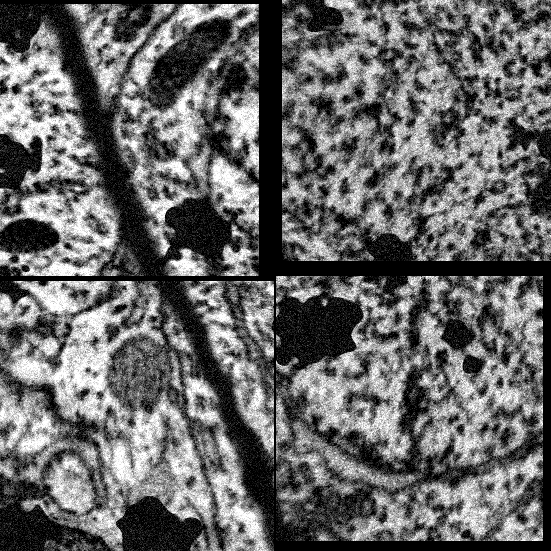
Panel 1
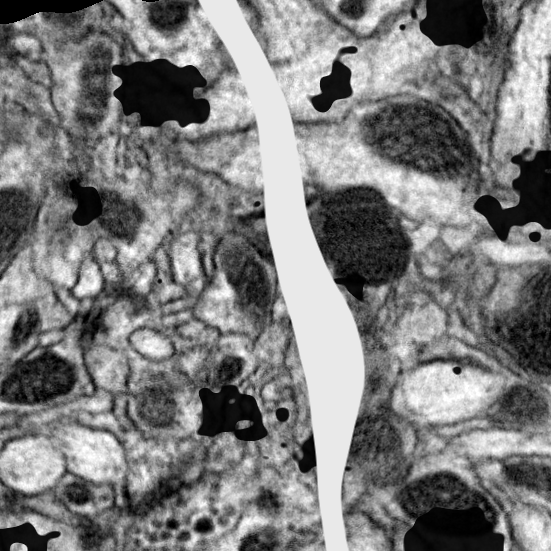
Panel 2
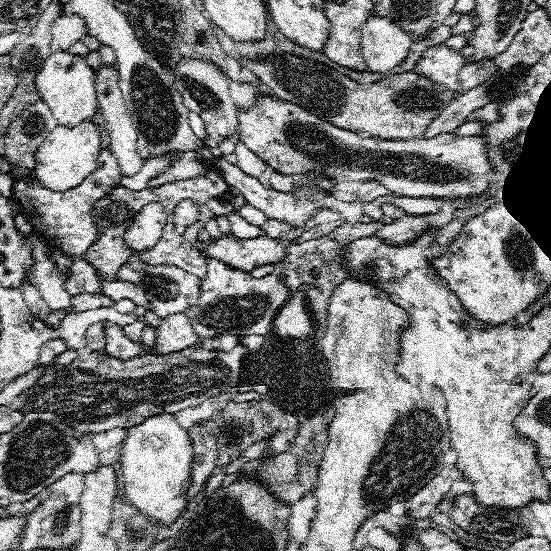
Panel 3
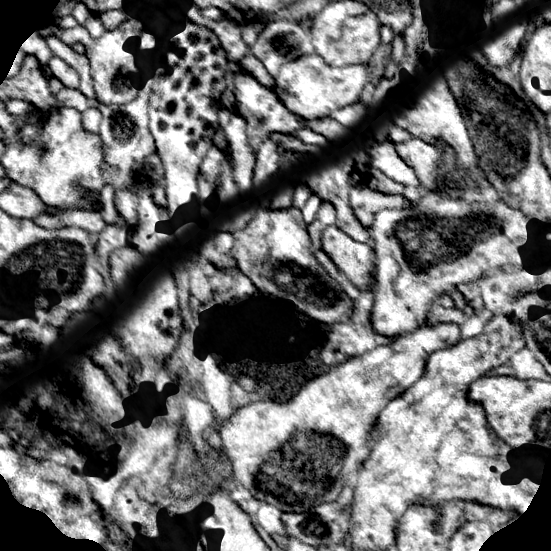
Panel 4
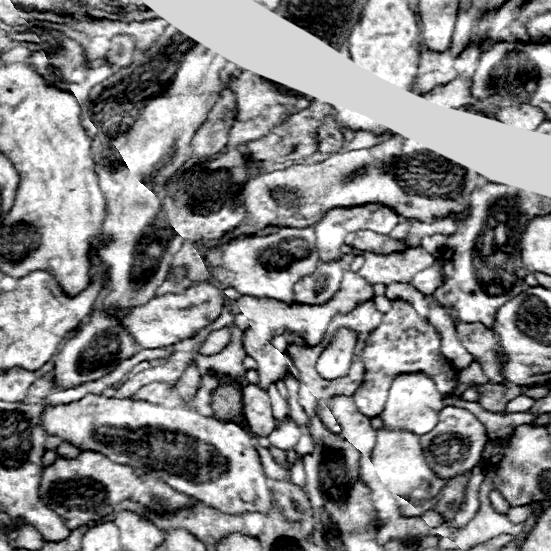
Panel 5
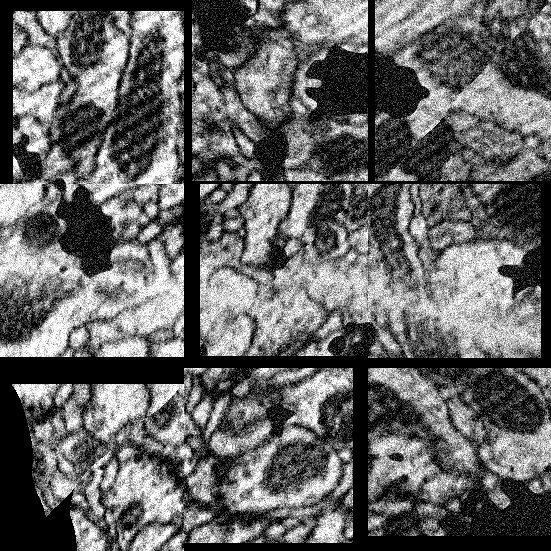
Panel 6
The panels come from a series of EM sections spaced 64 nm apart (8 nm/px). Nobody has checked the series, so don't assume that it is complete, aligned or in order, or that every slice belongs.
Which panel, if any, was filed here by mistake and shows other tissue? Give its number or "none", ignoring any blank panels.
1

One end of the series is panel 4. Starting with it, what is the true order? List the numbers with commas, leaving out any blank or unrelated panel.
4, 2, 3, 6, 5

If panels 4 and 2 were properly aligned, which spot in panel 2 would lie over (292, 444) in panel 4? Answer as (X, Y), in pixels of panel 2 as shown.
(399, 159)

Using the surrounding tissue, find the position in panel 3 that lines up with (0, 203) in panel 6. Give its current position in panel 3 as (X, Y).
(228, 0)

